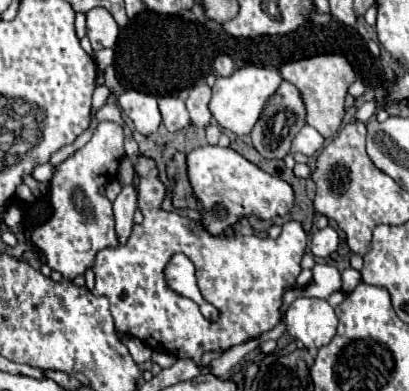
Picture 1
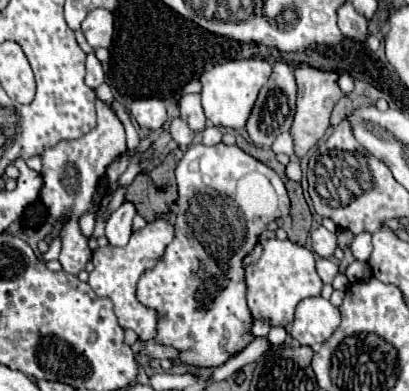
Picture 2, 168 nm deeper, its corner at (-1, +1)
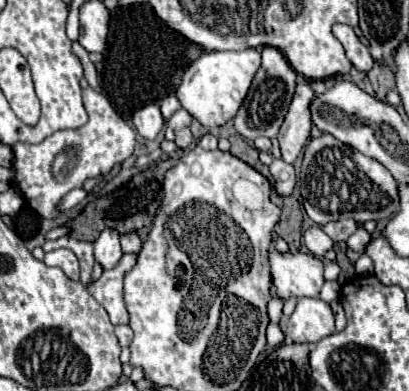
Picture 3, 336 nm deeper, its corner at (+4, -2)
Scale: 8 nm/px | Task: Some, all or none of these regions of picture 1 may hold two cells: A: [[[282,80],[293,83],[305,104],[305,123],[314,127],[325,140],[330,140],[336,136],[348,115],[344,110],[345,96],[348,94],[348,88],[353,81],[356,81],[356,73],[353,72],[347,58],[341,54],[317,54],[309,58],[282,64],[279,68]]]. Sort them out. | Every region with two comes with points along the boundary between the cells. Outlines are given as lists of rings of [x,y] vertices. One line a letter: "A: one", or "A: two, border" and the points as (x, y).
A: one

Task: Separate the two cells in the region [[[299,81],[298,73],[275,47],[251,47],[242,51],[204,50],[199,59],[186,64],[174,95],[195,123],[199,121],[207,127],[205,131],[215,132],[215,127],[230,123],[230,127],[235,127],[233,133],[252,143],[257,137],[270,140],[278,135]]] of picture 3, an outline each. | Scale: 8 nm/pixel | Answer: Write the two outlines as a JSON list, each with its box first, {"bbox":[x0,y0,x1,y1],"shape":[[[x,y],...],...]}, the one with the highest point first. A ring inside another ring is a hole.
[{"bbox":[230,46,300,143],"shape":[[[264,46],[261,49],[261,66],[256,71],[249,91],[241,107],[238,107],[237,113],[230,123],[235,129],[233,133],[241,135],[241,138],[252,143],[257,137],[276,137],[279,128],[287,116],[289,105],[294,97],[296,85],[300,81],[298,73],[291,67],[291,64],[285,58],[285,55],[275,47]]]},{"bbox":[174,47,261,132],"shape":[[[252,47],[242,51],[204,50],[199,59],[190,60],[174,94],[181,102],[182,109],[190,113],[195,123],[199,121],[203,127],[207,127],[207,132],[217,131],[215,127],[223,123],[229,125],[245,100],[258,67],[261,66],[260,51],[261,49]]]}]

